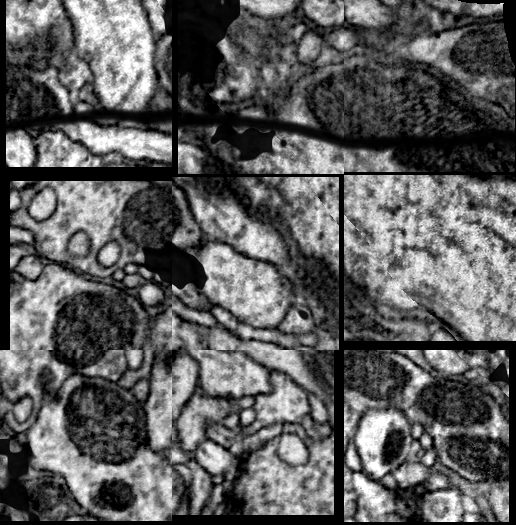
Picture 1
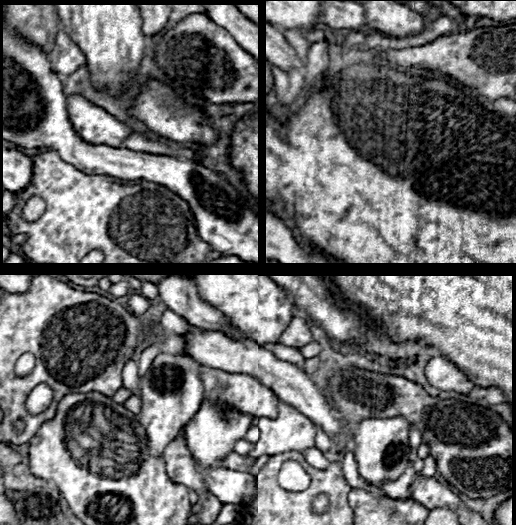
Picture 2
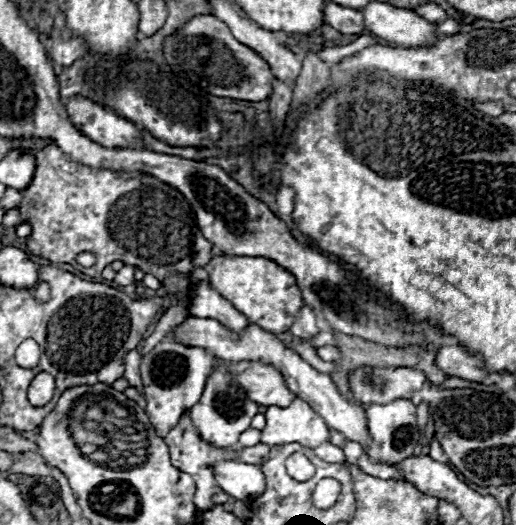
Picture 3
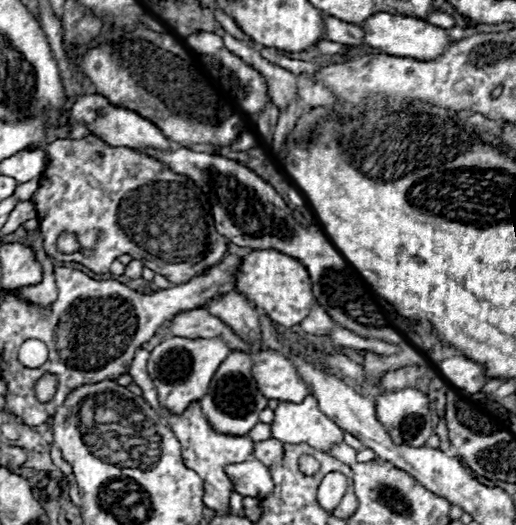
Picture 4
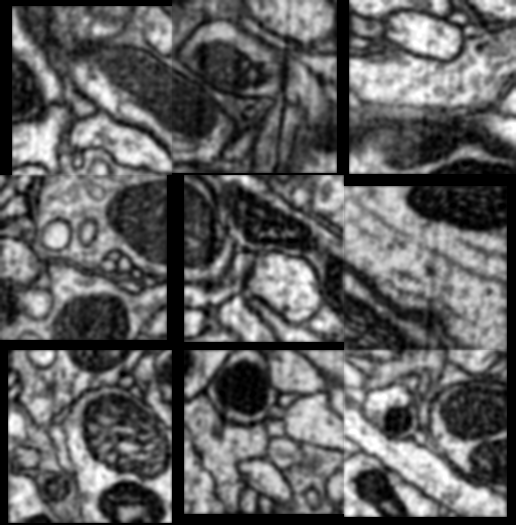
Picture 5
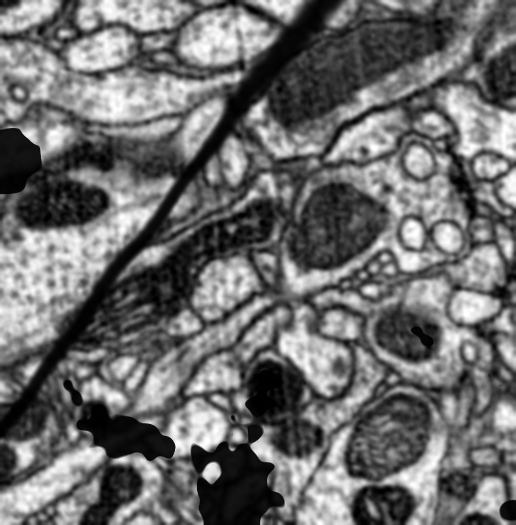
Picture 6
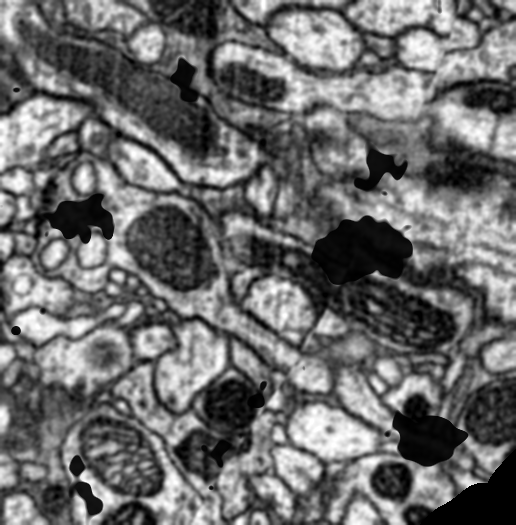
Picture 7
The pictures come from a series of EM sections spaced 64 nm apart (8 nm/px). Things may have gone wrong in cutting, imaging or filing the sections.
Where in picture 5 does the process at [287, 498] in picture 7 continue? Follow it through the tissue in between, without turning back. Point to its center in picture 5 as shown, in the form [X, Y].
[262, 475]

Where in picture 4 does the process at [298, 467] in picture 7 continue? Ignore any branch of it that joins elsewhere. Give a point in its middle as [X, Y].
[270, 451]

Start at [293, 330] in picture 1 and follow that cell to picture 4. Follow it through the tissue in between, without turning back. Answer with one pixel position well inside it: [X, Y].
[319, 323]

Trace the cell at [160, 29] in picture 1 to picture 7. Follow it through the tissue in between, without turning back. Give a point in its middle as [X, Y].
[147, 46]

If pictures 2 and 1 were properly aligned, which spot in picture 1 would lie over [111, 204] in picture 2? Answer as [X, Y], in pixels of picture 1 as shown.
[124, 199]

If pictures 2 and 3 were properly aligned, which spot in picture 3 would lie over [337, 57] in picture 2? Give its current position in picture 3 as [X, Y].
[329, 57]

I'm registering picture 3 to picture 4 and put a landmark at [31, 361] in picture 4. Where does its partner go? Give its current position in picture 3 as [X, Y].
[28, 363]

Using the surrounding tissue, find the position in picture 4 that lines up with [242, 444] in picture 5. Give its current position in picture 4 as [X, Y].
[236, 450]

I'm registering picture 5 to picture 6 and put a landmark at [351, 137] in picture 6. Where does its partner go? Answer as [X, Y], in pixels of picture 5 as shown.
[160, 154]

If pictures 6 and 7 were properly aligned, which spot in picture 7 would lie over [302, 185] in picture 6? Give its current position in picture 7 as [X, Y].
[196, 205]

